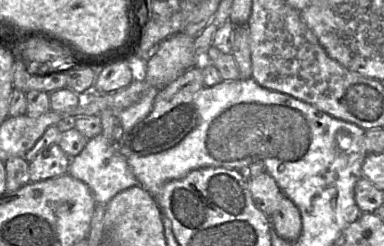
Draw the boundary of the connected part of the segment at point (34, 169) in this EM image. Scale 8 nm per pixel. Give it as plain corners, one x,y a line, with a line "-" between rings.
54,143
29,162
29,180
38,182
54,178
68,172
71,158

